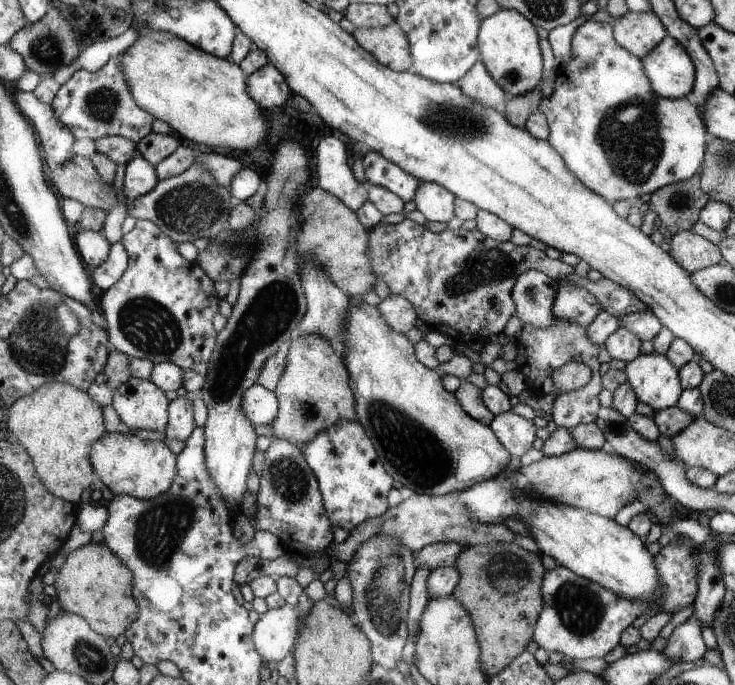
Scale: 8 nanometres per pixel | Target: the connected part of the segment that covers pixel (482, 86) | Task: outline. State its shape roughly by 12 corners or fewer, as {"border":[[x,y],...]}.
{"border":[[481,61],[459,79],[464,93],[504,110],[510,99]]}

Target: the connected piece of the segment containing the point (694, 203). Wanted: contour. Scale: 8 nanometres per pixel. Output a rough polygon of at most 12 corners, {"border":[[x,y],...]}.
{"border":[[701,175],[659,188],[650,206],[671,235],[710,200]]}

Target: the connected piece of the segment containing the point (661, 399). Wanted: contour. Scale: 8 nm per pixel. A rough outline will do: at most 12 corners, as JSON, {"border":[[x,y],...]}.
{"border":[[639,355],[624,368],[627,383],[654,412],[683,394],[666,355]]}

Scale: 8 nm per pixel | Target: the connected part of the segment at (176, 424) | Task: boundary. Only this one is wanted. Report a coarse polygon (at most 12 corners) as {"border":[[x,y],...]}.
{"border":[[173,399],[167,441],[186,442],[194,434],[193,402]]}

